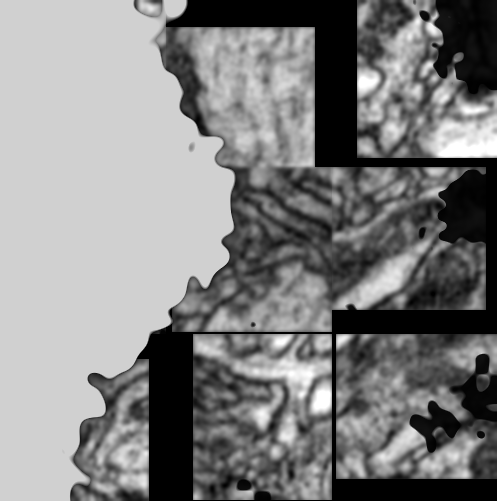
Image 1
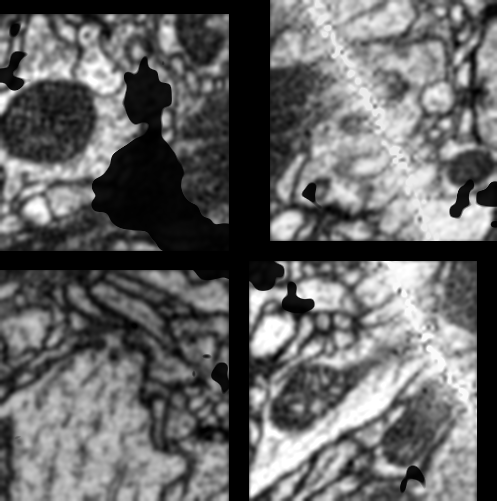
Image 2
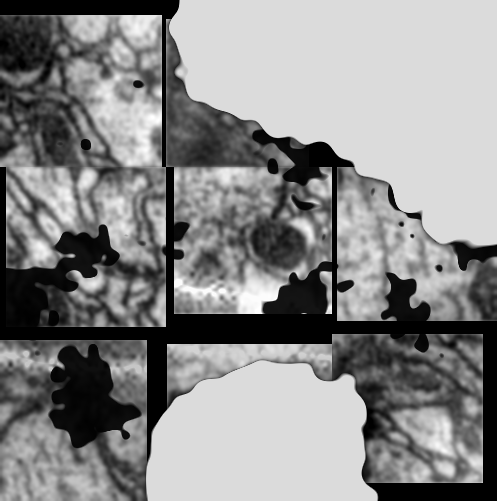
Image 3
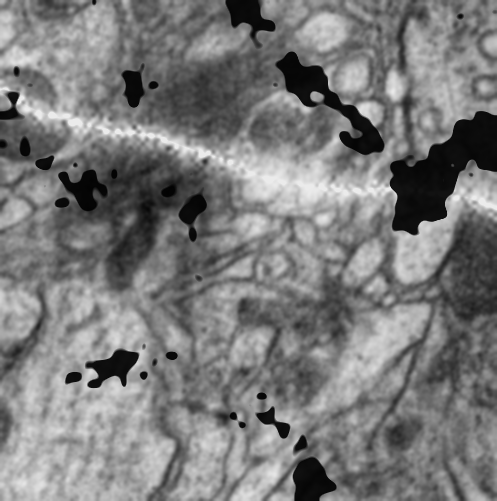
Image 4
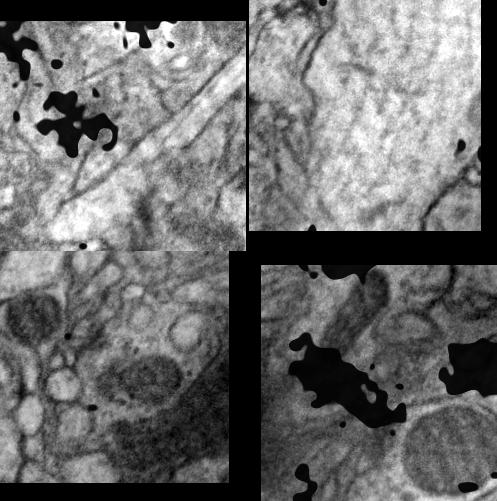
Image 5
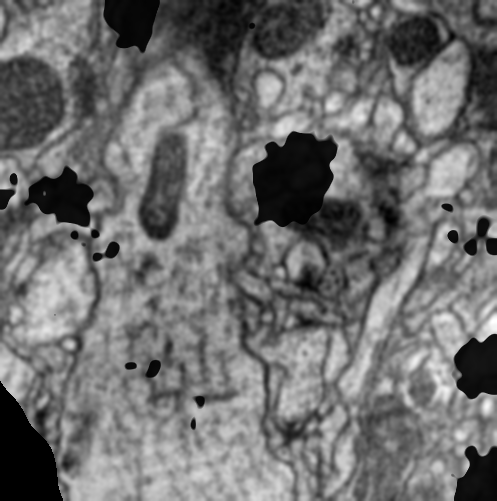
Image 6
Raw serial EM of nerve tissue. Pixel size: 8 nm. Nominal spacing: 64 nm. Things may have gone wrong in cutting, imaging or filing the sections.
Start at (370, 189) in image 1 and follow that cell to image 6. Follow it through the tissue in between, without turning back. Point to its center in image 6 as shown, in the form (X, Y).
(389, 114)

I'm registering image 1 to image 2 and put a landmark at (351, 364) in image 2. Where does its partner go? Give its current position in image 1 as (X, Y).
(368, 240)

